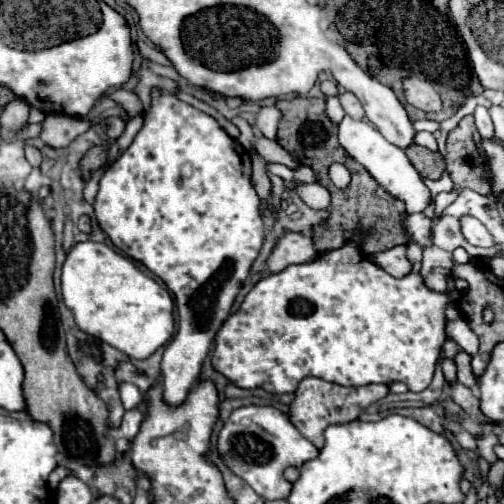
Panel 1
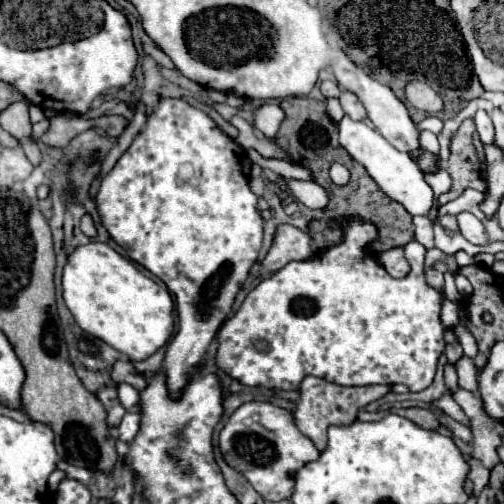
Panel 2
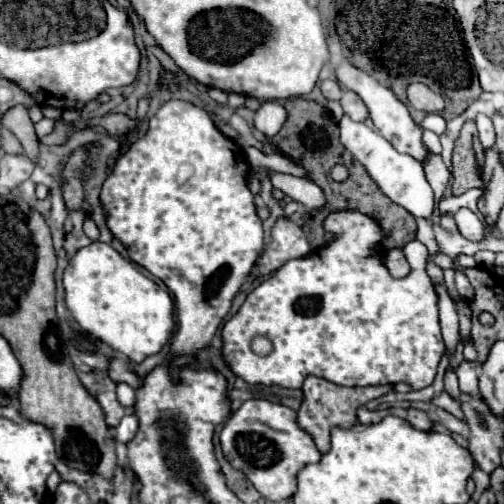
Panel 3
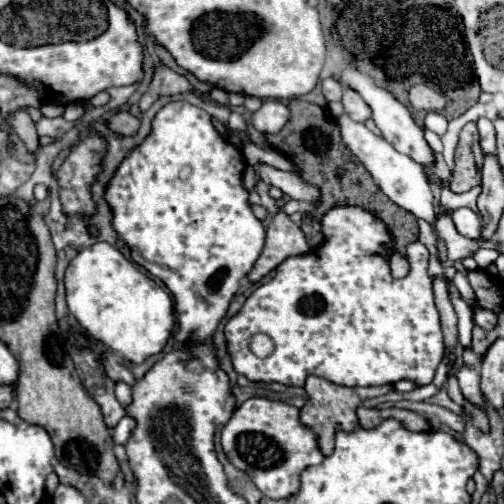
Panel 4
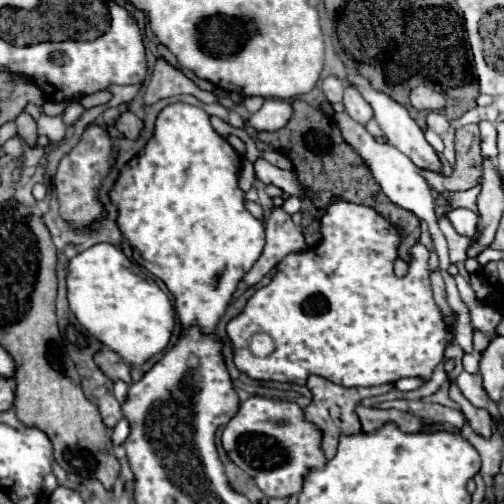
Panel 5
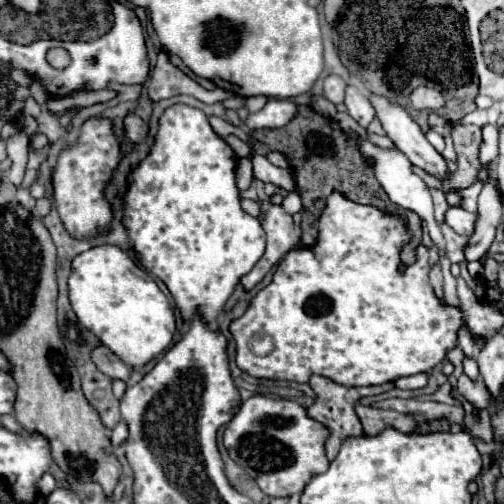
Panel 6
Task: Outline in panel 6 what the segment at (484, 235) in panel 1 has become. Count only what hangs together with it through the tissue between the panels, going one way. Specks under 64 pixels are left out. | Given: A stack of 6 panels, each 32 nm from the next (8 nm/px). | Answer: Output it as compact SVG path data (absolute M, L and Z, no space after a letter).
M450 206L446 210L446 224L450 228L454 228L458 234L464 234L464 236L472 236L474 232L474 224L476 224L476 214L460 208L460 206Z

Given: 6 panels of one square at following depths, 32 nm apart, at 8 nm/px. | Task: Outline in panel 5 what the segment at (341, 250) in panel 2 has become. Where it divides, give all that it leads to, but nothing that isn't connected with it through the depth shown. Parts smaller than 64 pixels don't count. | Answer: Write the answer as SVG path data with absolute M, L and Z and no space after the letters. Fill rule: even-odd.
M334 200L330 204L330 208L326 210L326 214L320 220L320 232L322 232L322 240L316 248L310 248L308 252L300 252L300 254L290 254L286 256L278 266L276 266L276 274L270 280L270 284L258 288L252 298L248 300L248 304L244 306L244 310L232 318L226 326L228 338L232 342L232 352L234 352L234 364L240 372L248 374L252 380L276 380L276 382L292 382L292 384L306 384L306 378L310 374L322 376L334 384L340 386L380 386L380 384L394 384L400 378L422 378L424 382L430 380L434 368L442 362L444 358L444 350L450 342L450 334L446 332L442 314L434 302L432 296L432 286L430 286L430 272L428 272L428 250L424 246L420 246L418 250L418 260L416 266L410 266L408 274L404 278L396 278L392 272L394 260L398 256L396 252L396 232L392 232L392 224L388 224L388 220L384 220L382 216L376 216L376 212L372 212L372 208L360 208L360 204L344 204L344 200ZM256 332L268 332L272 336L272 340L276 342L276 350L266 356L266 358L258 358L250 352L248 344L250 338Z

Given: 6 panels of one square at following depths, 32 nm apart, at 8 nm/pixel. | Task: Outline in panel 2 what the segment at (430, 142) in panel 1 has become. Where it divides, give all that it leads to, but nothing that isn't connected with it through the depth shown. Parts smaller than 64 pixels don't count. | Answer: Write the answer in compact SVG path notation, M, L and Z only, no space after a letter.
M420 132L420 136L418 136L418 142L420 142L420 146L422 148L426 148L426 150L430 150L432 154L438 154L440 152L440 146L438 146L438 140L436 140L436 136L432 134L432 132Z

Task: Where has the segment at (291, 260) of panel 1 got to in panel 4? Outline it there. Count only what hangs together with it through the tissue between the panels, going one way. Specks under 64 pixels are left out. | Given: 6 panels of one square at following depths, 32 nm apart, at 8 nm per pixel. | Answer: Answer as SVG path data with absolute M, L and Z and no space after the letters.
M280 212L274 216L274 220L268 228L266 246L264 246L260 258L256 260L252 272L248 274L248 278L252 282L258 282L264 274L278 268L286 258L302 256L308 252L310 252L310 246L304 238L304 232L300 230L300 226L294 224L288 218L288 214Z

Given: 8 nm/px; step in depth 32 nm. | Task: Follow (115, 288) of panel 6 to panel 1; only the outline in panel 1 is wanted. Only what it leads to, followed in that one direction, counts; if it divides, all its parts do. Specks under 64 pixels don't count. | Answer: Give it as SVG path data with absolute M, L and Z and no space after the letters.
M86 240L72 246L62 266L62 298L80 330L136 360L154 354L174 332L174 302L167 288L104 242Z

